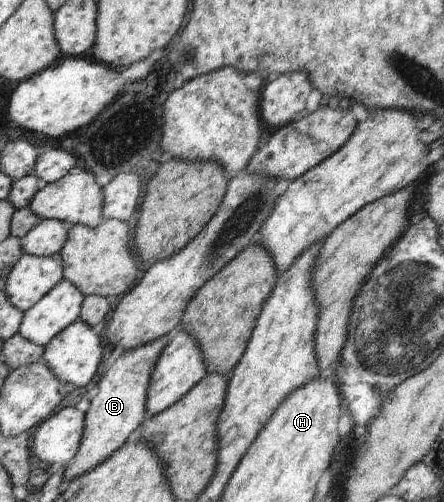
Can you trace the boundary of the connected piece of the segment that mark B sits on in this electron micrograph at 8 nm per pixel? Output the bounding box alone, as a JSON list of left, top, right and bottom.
[63,334,173,484]

